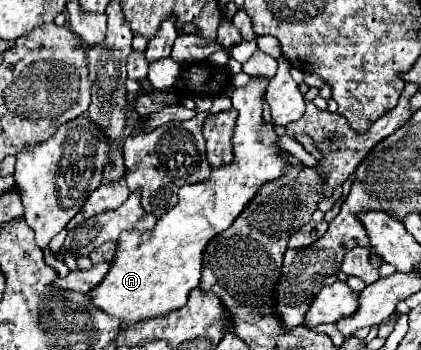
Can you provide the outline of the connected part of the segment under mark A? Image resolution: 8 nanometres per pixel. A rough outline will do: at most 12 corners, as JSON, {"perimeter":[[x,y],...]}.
{"perimeter":[[270,78],[230,96],[234,162],[120,234],[88,298],[126,326],[200,284],[206,244],[286,170],[262,122]]}

